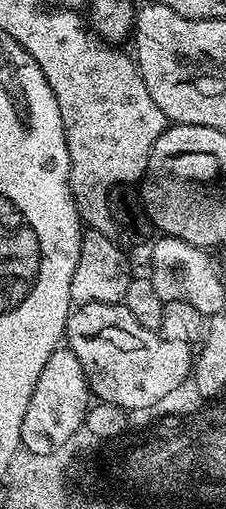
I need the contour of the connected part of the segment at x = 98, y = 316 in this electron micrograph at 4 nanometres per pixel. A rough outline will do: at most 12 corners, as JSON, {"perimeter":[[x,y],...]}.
{"perimeter":[[122,302],[83,304],[64,340],[91,393],[150,410],[192,369],[190,344]]}

